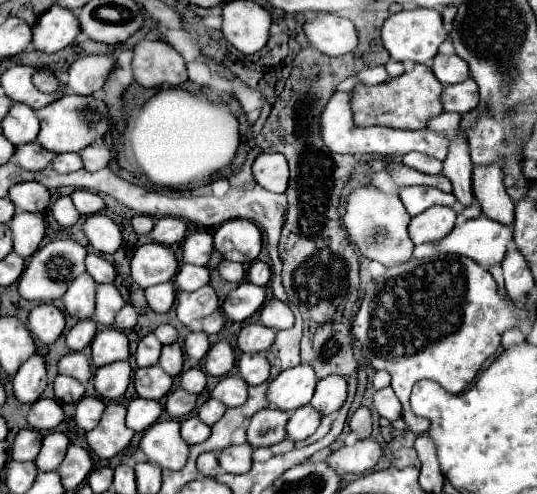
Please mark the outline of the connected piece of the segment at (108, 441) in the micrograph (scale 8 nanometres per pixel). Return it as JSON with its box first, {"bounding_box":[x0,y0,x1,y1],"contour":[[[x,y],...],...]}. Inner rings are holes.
{"bounding_box":[86,403,134,459],"contour":[[[108,403],[100,423],[86,433],[86,441],[90,449],[100,457],[100,459],[110,459],[124,447],[134,437],[134,431],[126,427],[126,407],[122,403]]]}

